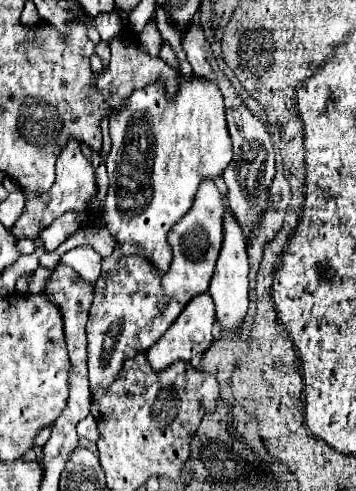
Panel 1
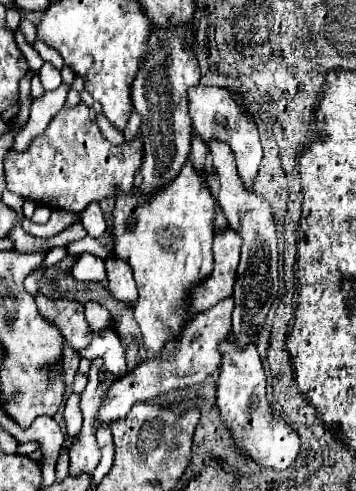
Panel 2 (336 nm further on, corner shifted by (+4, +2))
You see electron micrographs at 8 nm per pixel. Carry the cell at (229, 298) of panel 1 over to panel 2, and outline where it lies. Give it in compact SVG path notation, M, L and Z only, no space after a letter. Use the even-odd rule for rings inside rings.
M230 336L224 342L220 342L220 354L222 364L220 364L216 404L222 412L224 424L232 430L238 448L244 450L252 460L268 468L274 470L288 468L300 452L300 440L298 434L292 432L284 422L278 422L270 416L270 406L266 400L266 374L262 368L260 354L256 350L256 342L240 346Z

